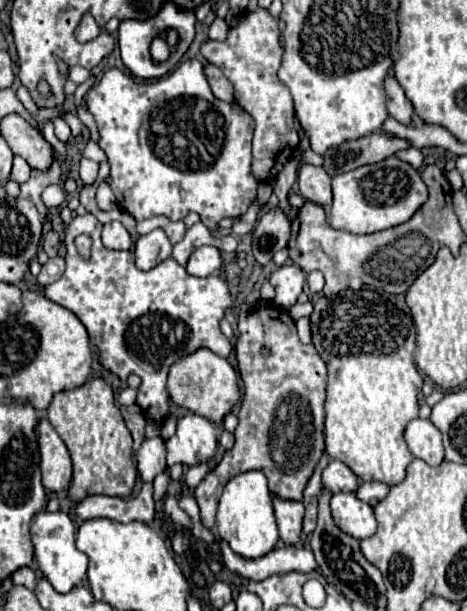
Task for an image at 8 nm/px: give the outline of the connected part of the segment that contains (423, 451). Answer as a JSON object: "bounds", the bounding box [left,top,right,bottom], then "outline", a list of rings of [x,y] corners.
{"bounds":[403,418,443,466],"outline":[[[423,418],[411,420],[403,430],[405,442],[415,458],[425,460],[429,466],[439,466],[443,462],[441,432]]]}

